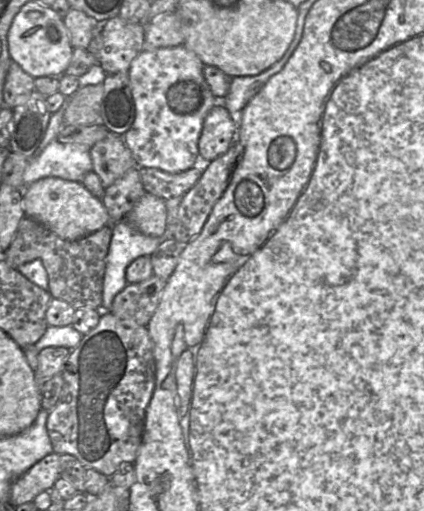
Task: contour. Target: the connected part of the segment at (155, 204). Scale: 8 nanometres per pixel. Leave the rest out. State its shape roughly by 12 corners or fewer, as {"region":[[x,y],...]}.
{"region":[[145,193],[124,220],[145,235],[167,226],[165,200]]}

